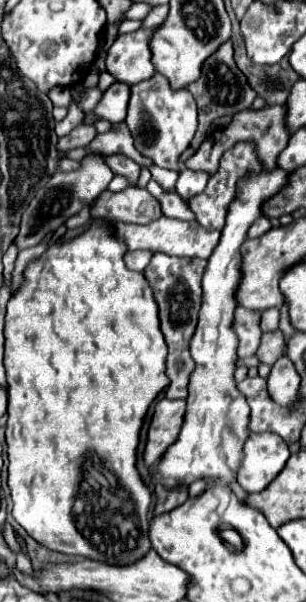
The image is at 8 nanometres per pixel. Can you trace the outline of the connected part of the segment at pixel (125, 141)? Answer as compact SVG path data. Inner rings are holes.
M117 123L111 125L111 129L103 135L97 135L97 139L91 143L91 149L101 151L105 155L115 155L115 153L123 153L131 159L135 159L139 165L151 165L151 159L141 157L141 153L135 149L133 145L133 137L131 131L127 129L125 123Z

